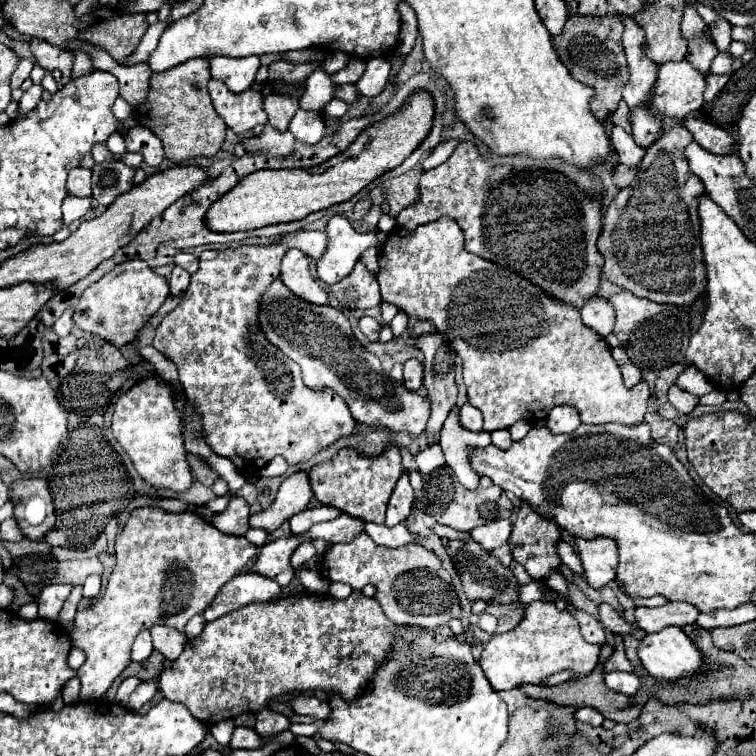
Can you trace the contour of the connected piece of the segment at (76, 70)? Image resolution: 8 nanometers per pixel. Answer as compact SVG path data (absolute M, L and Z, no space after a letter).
M71 50L75 60L73 60L73 70L71 70L71 78L79 78L79 76L85 76L89 72L93 72L93 62L91 62L91 56L87 56L87 52L83 50Z

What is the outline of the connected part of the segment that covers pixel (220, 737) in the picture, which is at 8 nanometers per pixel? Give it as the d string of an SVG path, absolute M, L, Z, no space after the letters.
M223 720L223 722L211 726L211 734L215 736L215 740L217 740L221 746L229 746L231 732L233 732L233 722L231 722L231 720Z

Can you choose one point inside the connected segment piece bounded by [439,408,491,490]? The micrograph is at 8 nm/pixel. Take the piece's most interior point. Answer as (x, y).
(455, 442)

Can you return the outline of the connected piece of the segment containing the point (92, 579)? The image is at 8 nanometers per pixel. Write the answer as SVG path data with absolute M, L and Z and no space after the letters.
M89 576L83 584L83 590L87 598L95 598L101 592L101 576Z

